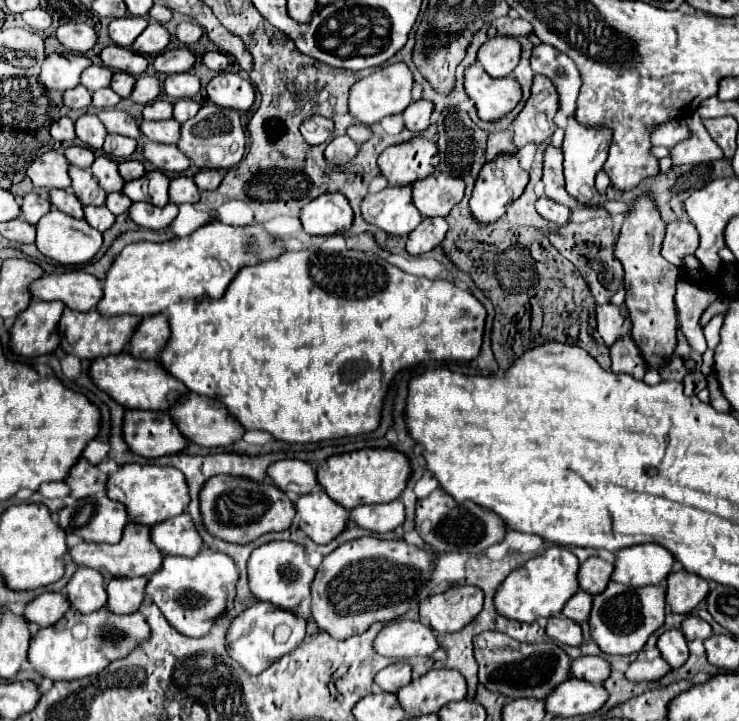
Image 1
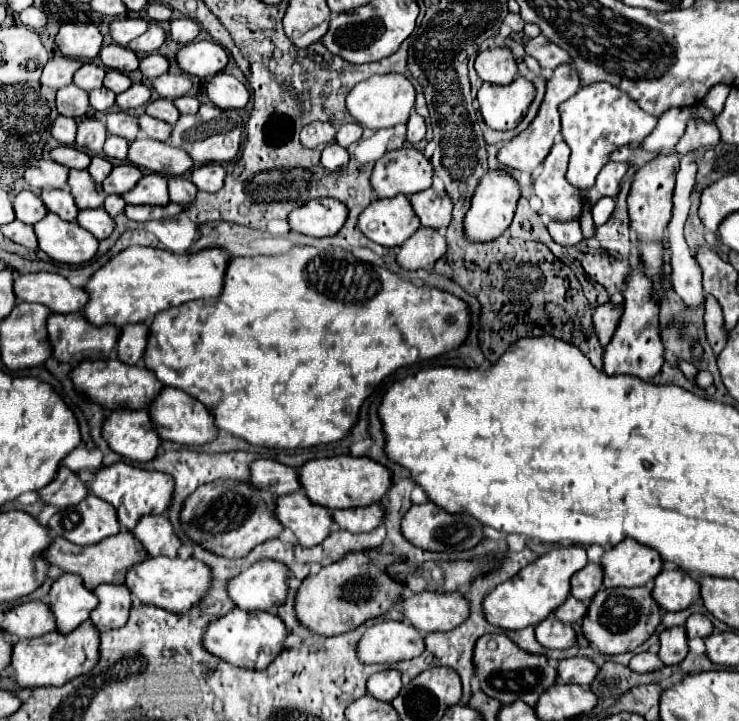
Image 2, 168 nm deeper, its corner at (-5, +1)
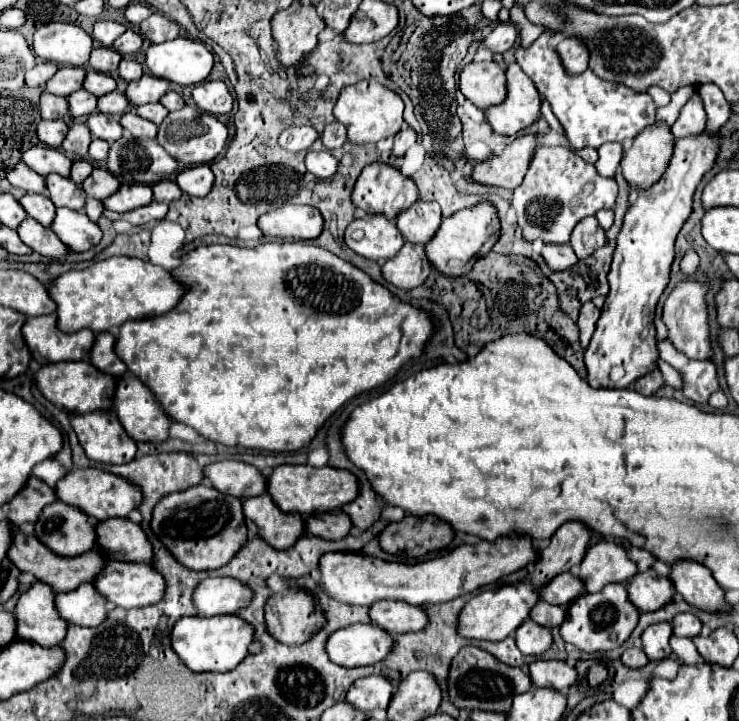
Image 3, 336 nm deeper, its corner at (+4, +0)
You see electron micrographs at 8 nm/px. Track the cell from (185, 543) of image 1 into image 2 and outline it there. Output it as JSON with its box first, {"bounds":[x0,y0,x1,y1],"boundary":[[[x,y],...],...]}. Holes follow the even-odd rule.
{"bounds":[133,515,181,557],"boundary":[[[165,515],[141,517],[141,521],[133,533],[143,543],[143,547],[147,549],[147,553],[151,557],[155,557],[155,555],[177,557],[177,553],[179,553],[181,539],[177,537],[171,521]]]}

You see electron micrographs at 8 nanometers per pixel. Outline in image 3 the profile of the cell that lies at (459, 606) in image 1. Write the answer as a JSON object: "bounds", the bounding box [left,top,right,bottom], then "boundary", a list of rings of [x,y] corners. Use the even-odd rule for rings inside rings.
{"bounds":[368,600,426,634],"boundary":[[[378,600],[368,610],[370,622],[378,624],[388,634],[402,634],[422,630],[426,626],[426,614],[422,614],[420,606],[412,606],[408,602],[398,600]]]}

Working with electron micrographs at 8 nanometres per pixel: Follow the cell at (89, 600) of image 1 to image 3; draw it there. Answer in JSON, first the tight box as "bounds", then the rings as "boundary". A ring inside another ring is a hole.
{"bounds":[14,582,68,648],"boundary":[[[34,582],[20,594],[14,610],[16,640],[36,642],[44,648],[54,648],[66,636],[68,622],[58,618],[54,610],[54,592],[42,582]]]}

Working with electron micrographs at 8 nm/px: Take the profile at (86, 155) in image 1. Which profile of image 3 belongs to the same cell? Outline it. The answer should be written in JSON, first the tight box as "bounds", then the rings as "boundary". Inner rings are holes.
{"bounds":[22,146,72,176],"boundary":[[[34,146],[30,150],[26,150],[22,154],[22,162],[32,168],[34,172],[38,172],[40,176],[48,176],[48,174],[60,174],[60,176],[68,176],[70,174],[70,166],[72,160],[66,158],[66,154],[62,154],[62,150],[58,148],[48,148],[48,146]]]}

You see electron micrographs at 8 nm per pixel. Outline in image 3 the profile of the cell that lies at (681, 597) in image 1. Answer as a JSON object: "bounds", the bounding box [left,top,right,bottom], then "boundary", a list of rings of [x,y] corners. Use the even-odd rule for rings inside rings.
{"bounds":[626,568,674,612],"boundary":[[[652,568],[646,572],[638,572],[634,578],[630,578],[626,590],[628,590],[630,602],[640,612],[660,610],[674,596],[674,586],[672,586],[670,578],[658,576]]]}

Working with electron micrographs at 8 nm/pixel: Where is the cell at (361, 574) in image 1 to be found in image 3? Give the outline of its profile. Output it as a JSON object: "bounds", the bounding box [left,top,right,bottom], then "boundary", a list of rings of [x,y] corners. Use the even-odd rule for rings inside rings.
{"bounds":[264,588,322,644],"boundary":[[[288,588],[272,594],[264,606],[266,630],[282,644],[302,644],[322,626],[322,610],[314,598],[300,590]]]}

